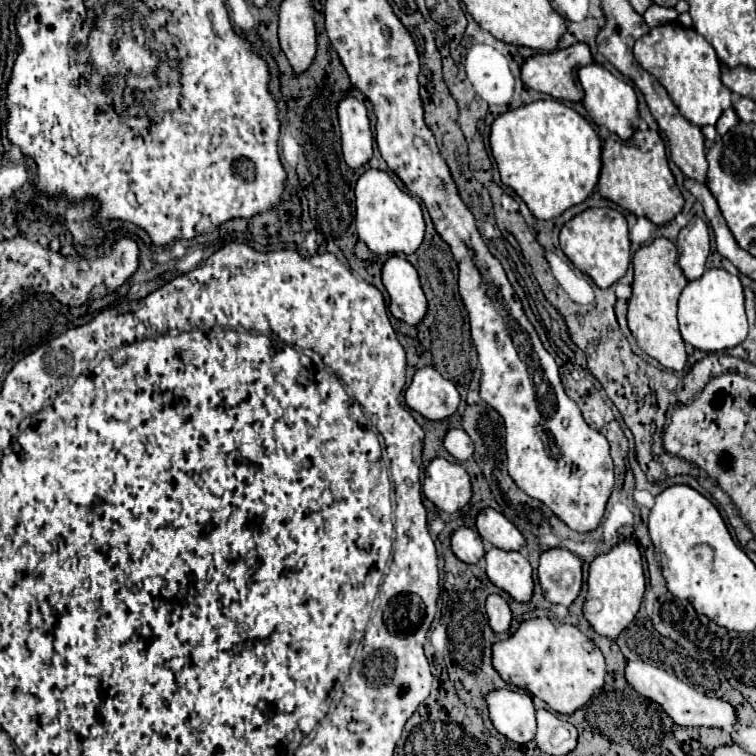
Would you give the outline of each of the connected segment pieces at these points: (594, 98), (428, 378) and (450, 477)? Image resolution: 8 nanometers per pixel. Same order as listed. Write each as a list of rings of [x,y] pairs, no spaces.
[[[599,64],[583,66],[577,76],[585,90],[583,106],[587,108],[591,120],[597,126],[605,126],[609,132],[615,132],[621,140],[629,140],[635,134],[635,130],[639,128],[639,110],[637,110],[635,88],[631,84],[627,84],[625,80],[615,78],[609,70],[605,70]]]
[[[425,366],[415,372],[405,402],[427,420],[445,420],[457,412],[461,396],[453,382],[445,380],[433,366]]]
[[[435,458],[425,470],[423,494],[443,512],[455,514],[469,504],[473,490],[469,474],[457,462]]]

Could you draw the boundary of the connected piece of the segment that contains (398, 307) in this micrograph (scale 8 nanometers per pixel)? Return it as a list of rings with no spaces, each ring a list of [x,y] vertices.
[[[391,256],[383,264],[383,284],[389,292],[389,310],[397,320],[417,326],[427,314],[427,298],[423,294],[417,270],[401,256]]]

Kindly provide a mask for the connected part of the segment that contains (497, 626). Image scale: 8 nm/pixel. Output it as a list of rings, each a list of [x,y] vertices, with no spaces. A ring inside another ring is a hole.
[[[491,594],[485,602],[485,608],[487,608],[487,616],[489,616],[489,624],[491,628],[497,632],[497,634],[503,634],[509,630],[511,626],[511,610],[509,610],[509,604],[507,600],[503,600],[499,594]]]

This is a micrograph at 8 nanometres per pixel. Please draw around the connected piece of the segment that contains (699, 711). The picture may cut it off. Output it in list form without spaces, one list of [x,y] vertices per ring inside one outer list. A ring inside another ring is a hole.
[[[627,662],[625,678],[639,694],[661,704],[661,708],[679,726],[709,726],[709,728],[733,730],[733,726],[737,724],[737,710],[729,702],[715,698],[715,696],[707,696],[703,692],[697,692],[693,686],[677,680],[675,674],[669,674],[661,668],[655,668],[655,666],[645,664],[645,662]]]

